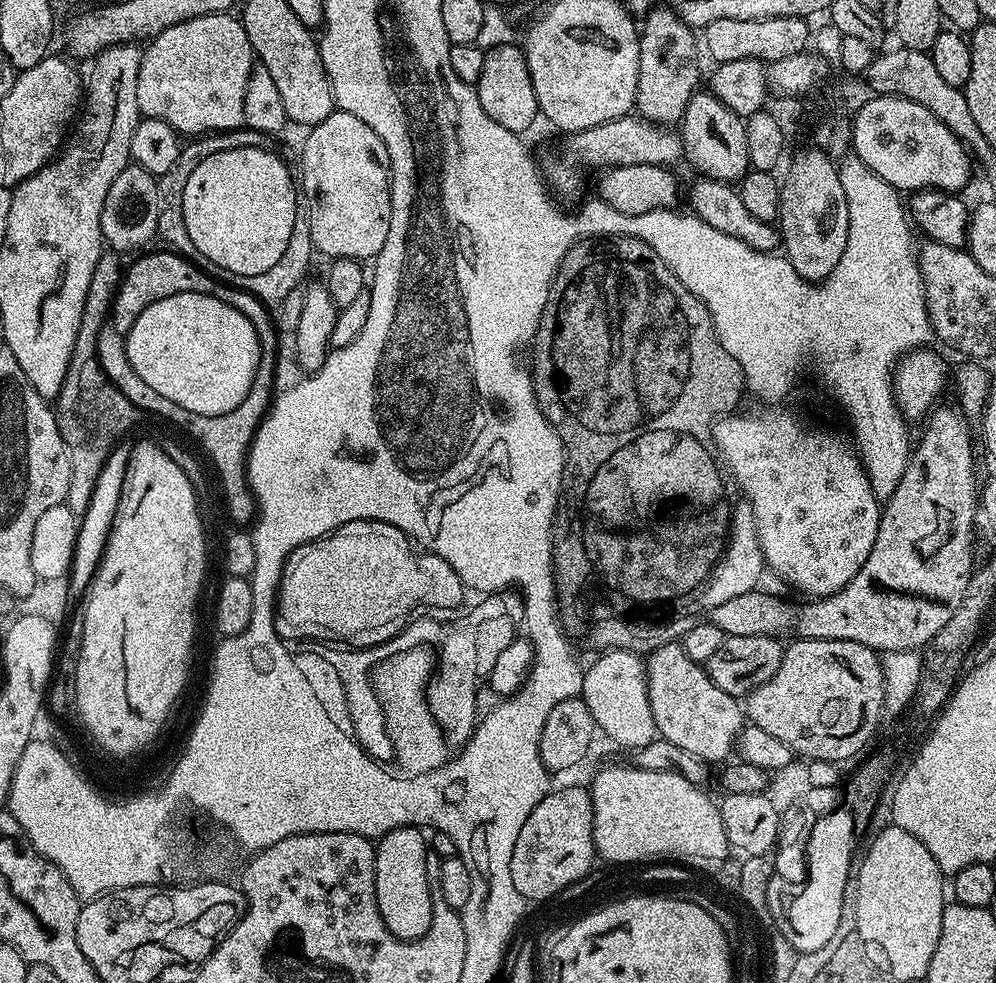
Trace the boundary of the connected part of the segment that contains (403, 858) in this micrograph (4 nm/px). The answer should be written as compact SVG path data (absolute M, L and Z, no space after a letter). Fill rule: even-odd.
M395 828L379 837L376 848L376 872L374 868L374 883L376 886L376 905L384 924L400 940L417 940L430 930L432 921L432 889L428 882L428 858L430 844L425 833L418 828Z

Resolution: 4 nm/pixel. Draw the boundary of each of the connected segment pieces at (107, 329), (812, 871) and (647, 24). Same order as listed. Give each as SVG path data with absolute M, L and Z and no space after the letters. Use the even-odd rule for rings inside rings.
M171 250L163 251L145 251L140 254L145 254L145 256L138 257L129 268L127 265L120 288L116 292L116 295L120 297L120 304L112 304L110 314L102 326L102 334L98 334L98 362L106 378L110 378L110 382L114 382L114 386L118 386L118 390L126 394L126 398L130 398L130 402L134 402L134 406L139 408L141 413L153 412L156 416L165 416L166 419L173 420L178 427L185 428L204 447L205 454L212 459L212 464L216 467L217 474L220 475L220 484L224 487L224 500L228 503L229 518L236 523L236 526L248 526L244 524L250 523L251 525L258 512L258 501L252 495L252 485L248 482L248 454L252 451L252 440L256 437L261 422L268 415L269 407L274 399L272 387L276 384L278 329L274 323L274 316L270 309L251 293L228 282L219 284L215 280L217 279L215 275L201 270L197 265L196 269L192 265L193 261L187 256L181 256L180 253ZM187 292L210 294L210 298L218 298L222 302L232 300L230 306L234 306L234 310L250 318L260 339L260 361L258 370L254 374L252 389L250 394L246 394L246 398L242 398L242 402L238 402L238 406L234 406L230 414L199 416L178 406L178 402L170 402L170 398L158 394L158 390L146 386L146 382L138 378L134 366L130 366L128 361L126 338L130 334L130 326L138 322L138 314L142 314L146 306L161 301L162 298L170 298L170 294L186 294Z
M836 813L836 816L828 817L817 824L815 835L808 843L807 850L807 873L812 876L812 884L804 888L804 896L796 900L796 908L792 908L792 924L796 924L796 951L800 954L816 951L826 945L834 935L834 930L838 928L838 918L841 917L843 896L850 890L848 875L853 875L854 860L852 855L858 852L858 846L852 843L852 823L853 817L847 813Z
M657 6L643 17L638 54L638 90L635 111L661 126L679 125L692 93L697 91L700 68L696 65L698 36L682 17L667 6Z

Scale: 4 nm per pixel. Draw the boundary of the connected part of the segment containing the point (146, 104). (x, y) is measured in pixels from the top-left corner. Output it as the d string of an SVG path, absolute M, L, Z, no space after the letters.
M223 12L222 14L206 14L206 18L190 18L186 22L178 22L178 26L170 26L170 30L162 30L162 34L152 37L150 43L143 49L142 55L140 57L140 69L138 70L138 106L140 107L141 117L150 120L164 120L170 125L172 129L176 131L177 134L185 134L184 132L189 132L190 135L196 136L199 132L228 132L231 128L240 128L244 123L244 115L242 114L242 102L246 102L246 82L250 82L250 74L254 67L254 53L252 47L250 46L250 38L246 38L246 30L244 25L240 23L239 19L235 15Z

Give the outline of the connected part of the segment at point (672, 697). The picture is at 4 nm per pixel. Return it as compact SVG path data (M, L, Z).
M683 643L667 644L654 650L647 657L646 667L648 670L648 697L650 706L654 710L657 733L674 746L694 754L709 765L716 766L727 761L731 757L728 755L733 755L740 730L746 723L746 713L741 701L737 697L726 694L726 690L718 690L718 686L714 686L714 682L708 677L705 665L695 664L686 654Z

